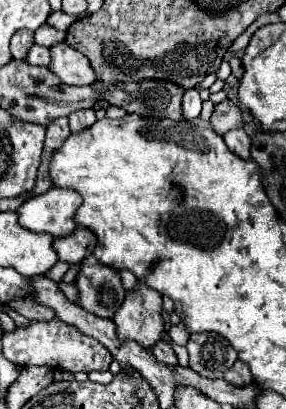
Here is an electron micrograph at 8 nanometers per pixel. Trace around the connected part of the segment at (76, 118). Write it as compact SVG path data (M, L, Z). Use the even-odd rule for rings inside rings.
M80 110L80 112L72 112L70 118L70 130L72 132L82 132L86 128L90 128L96 122L94 110Z

